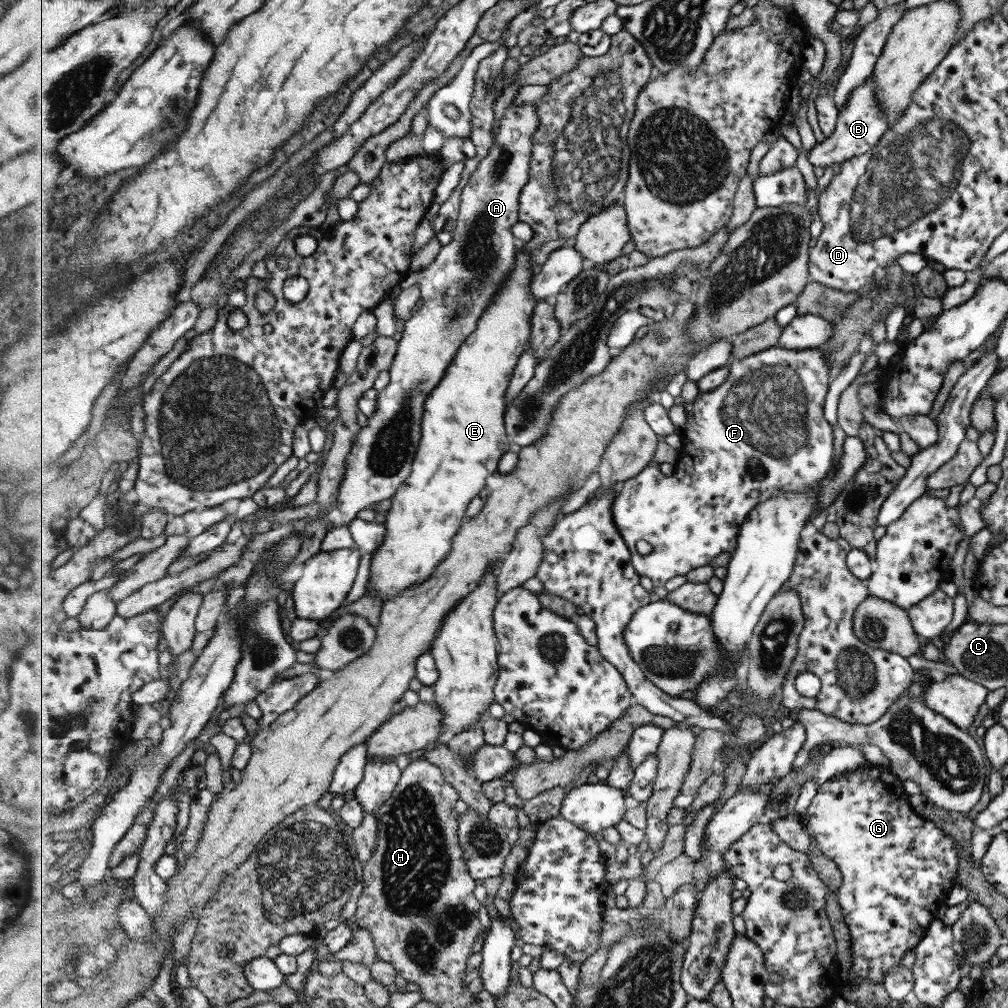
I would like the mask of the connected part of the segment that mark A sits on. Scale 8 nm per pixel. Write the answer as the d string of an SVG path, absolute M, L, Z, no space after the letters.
M540 101L527 102L519 105L511 104L507 108L502 119L500 132L496 137L495 144L488 156L481 161L476 172L471 176L470 182L467 184L466 188L464 188L464 194L462 196L462 210L460 210L460 218L458 219L458 226L455 237L452 239L452 243L442 247L436 260L428 268L419 271L418 273L412 271L411 275L408 276L406 285L418 284L421 287L423 293L421 300L423 304L414 316L414 319L406 322L405 331L401 336L399 336L399 352L396 356L396 360L394 360L392 370L390 370L392 382L388 388L380 391L380 405L378 413L374 417L369 418L368 426L365 426L360 430L358 440L356 440L356 444L354 444L354 448L352 448L352 454L348 456L348 464L346 464L348 465L348 472L346 472L346 478L344 478L344 482L342 482L342 488L340 488L340 496L338 498L338 500L340 500L339 509L342 512L345 524L351 524L354 519L357 519L358 514L360 514L360 510L366 510L366 508L378 506L378 504L380 504L380 502L384 502L384 500L392 500L400 490L400 487L402 487L403 484L406 484L407 480L411 478L415 468L416 456L418 456L420 444L422 444L425 413L427 412L427 403L432 392L435 392L435 390L440 386L440 383L442 383L444 378L446 378L448 369L450 369L452 364L455 363L456 356L461 352L464 344L467 344L467 341L471 339L477 331L479 331L480 320L483 319L486 312L495 302L495 299L502 293L502 290L504 290L505 287L504 285L506 285L508 280L513 276L513 273L519 264L518 255L520 253L521 242L516 238L516 234L514 234L514 226L521 221L521 199L523 198L524 187L528 186L528 183L531 182L532 159L535 156L536 146L535 136L538 134L538 131L540 131L541 126L543 126L543 121L542 118L540 118Z

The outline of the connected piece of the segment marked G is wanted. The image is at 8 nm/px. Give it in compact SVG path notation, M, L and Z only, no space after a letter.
M870 765L864 767L863 770L859 770L859 772L843 772L832 776L829 781L824 782L818 788L818 793L811 800L806 814L800 817L802 823L808 829L811 840L814 840L822 852L831 857L842 870L843 885L839 888L838 900L843 909L844 923L848 925L852 935L852 957L854 957L854 964L846 974L844 988L847 988L848 983L854 985L854 981L860 981L864 977L868 977L872 981L883 982L886 973L899 964L904 954L918 946L918 943L924 938L930 922L934 920L939 908L945 905L950 890L956 885L958 863L960 863L958 862L960 850L956 846L956 840L952 840L952 836L944 833L938 825L929 823L926 818L915 813L908 800L909 796L904 792L903 782L899 780L896 774L892 774L889 767Z

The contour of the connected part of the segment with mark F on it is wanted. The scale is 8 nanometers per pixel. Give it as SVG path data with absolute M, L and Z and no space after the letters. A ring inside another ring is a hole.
M779 346L764 350L744 358L744 360L733 360L730 364L731 374L726 382L716 388L714 392L701 392L698 396L698 401L688 403L686 412L688 413L688 424L684 430L683 437L683 461L676 465L676 469L671 476L666 476L661 472L660 464L652 462L644 472L641 472L636 478L627 480L624 483L624 488L620 492L620 496L616 498L614 504L614 516L616 523L623 532L624 539L628 541L628 545L632 550L636 568L644 576L648 576L655 586L666 586L669 580L675 579L676 576L688 576L692 570L702 568L712 564L718 556L722 556L724 552L736 555L739 548L740 532L744 524L747 523L748 516L751 516L752 511L766 500L772 500L774 496L780 496L785 491L804 491L818 490L820 484L832 472L832 458L834 458L834 438L832 438L832 428L828 426L828 421L824 420L824 396L828 392L828 356L824 356L822 348L814 348L814 350L791 350L782 349ZM640 540L646 540L653 547L653 551L644 556L637 552L636 544Z

